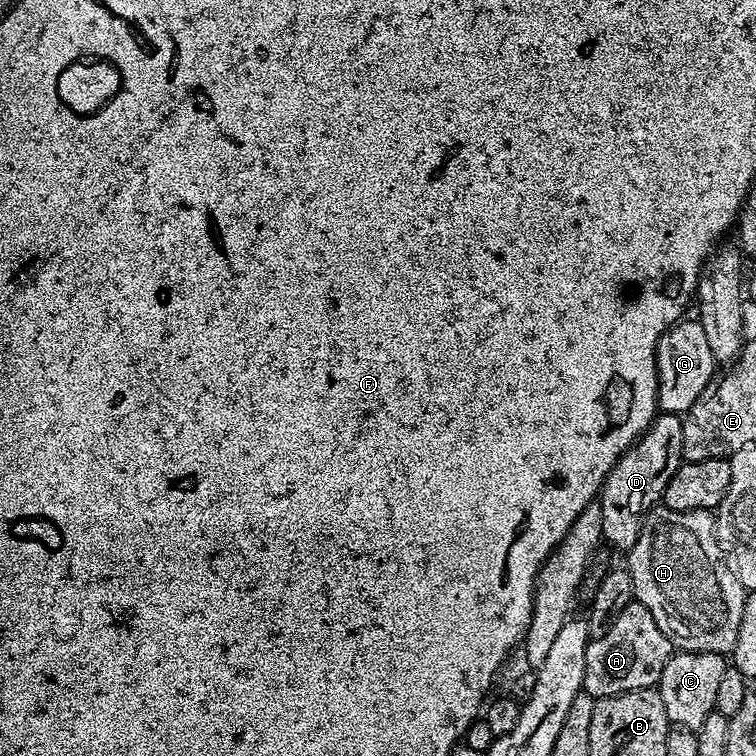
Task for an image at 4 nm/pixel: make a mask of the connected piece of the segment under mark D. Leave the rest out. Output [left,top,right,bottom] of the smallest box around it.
[598,412,684,550]

